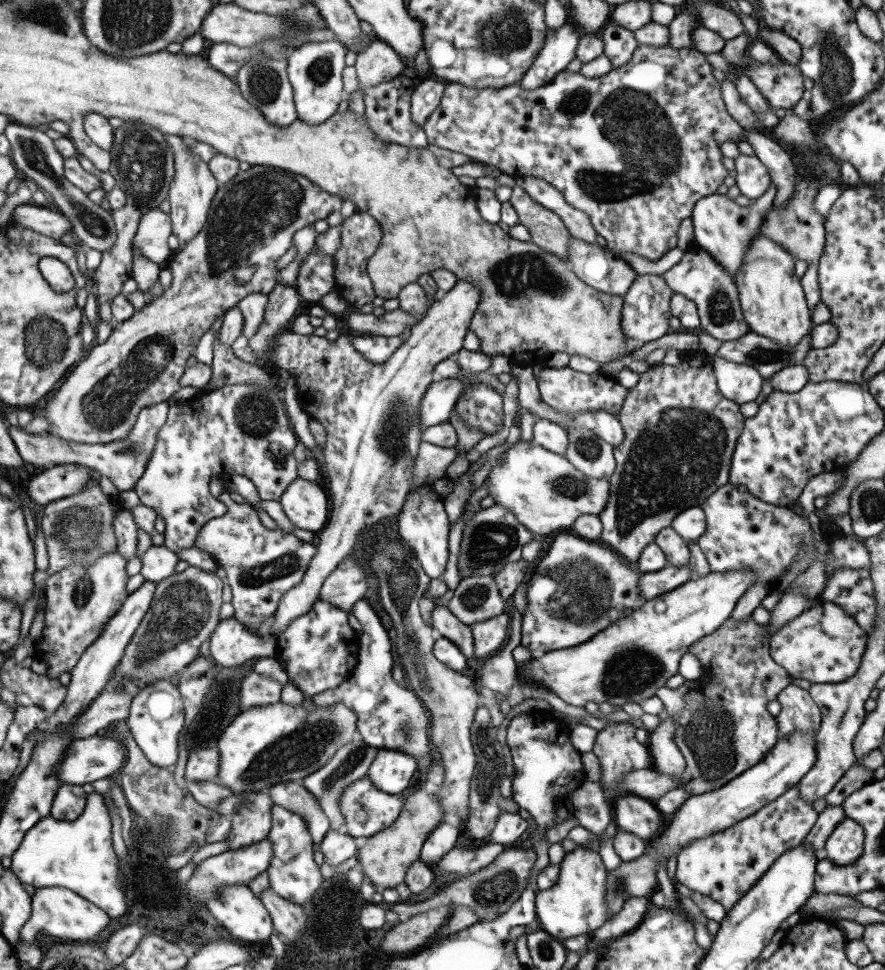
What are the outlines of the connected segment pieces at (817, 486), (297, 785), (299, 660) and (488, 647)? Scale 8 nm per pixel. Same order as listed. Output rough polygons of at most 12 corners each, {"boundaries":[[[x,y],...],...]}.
{"boundaries":[[[845,471],[811,477],[797,498],[807,516],[817,496],[841,488]],[[301,779],[267,788],[272,804],[299,815],[314,844],[329,822]],[[315,601],[274,644],[308,700],[357,664],[347,614]],[[507,615],[469,626],[475,657],[489,658],[508,640]]]}

